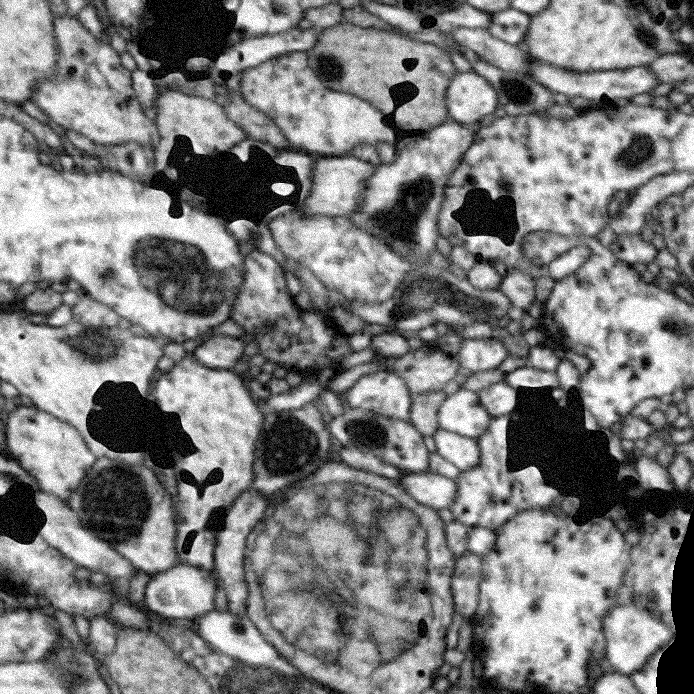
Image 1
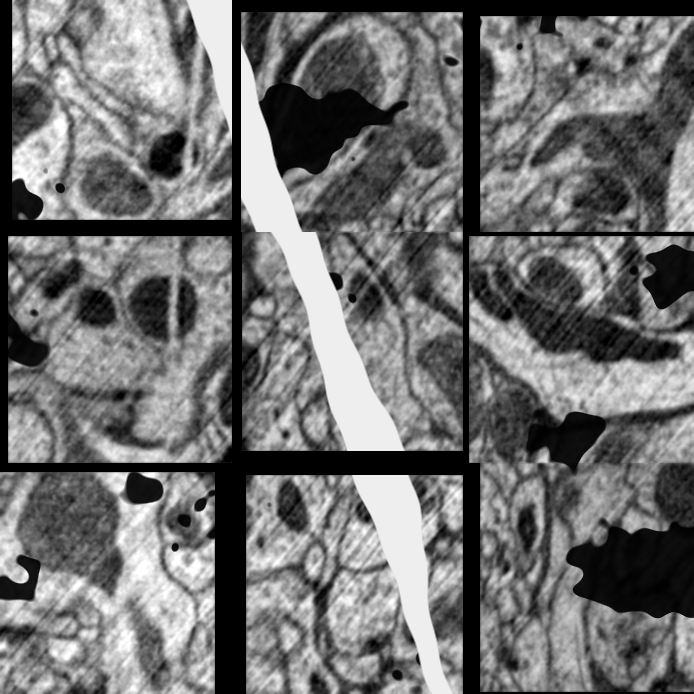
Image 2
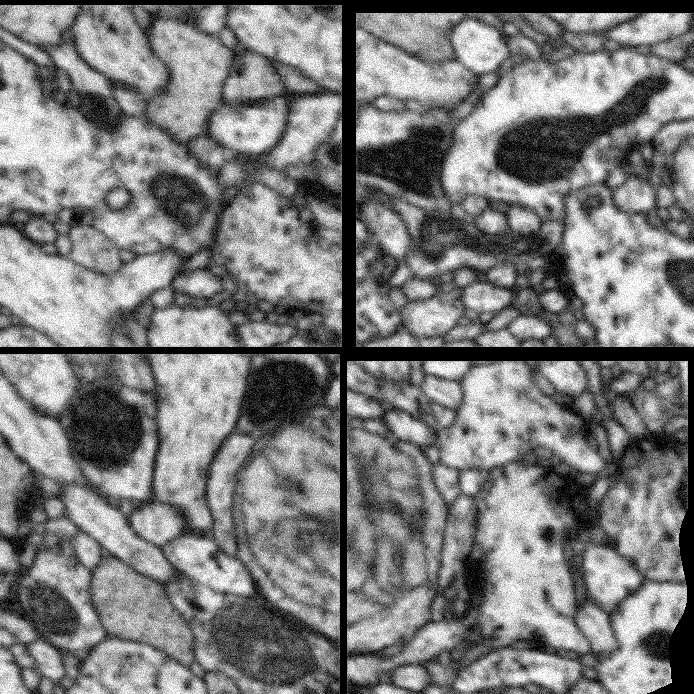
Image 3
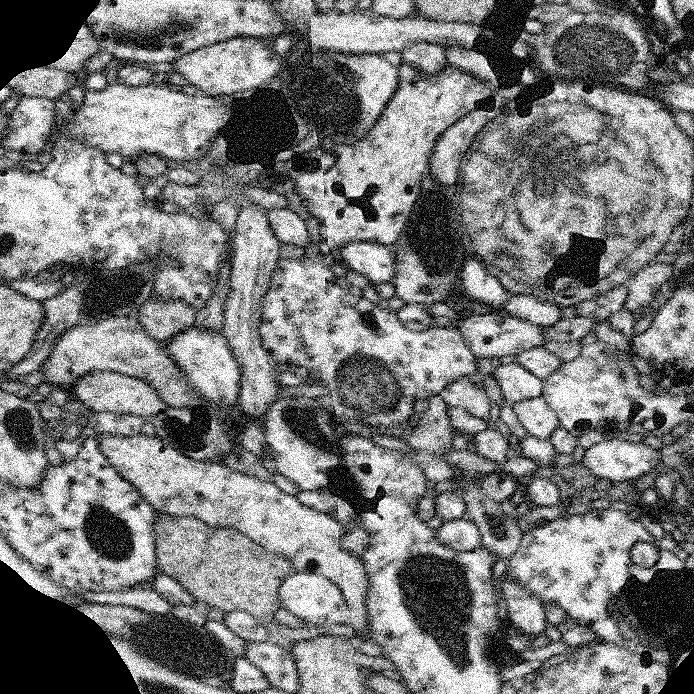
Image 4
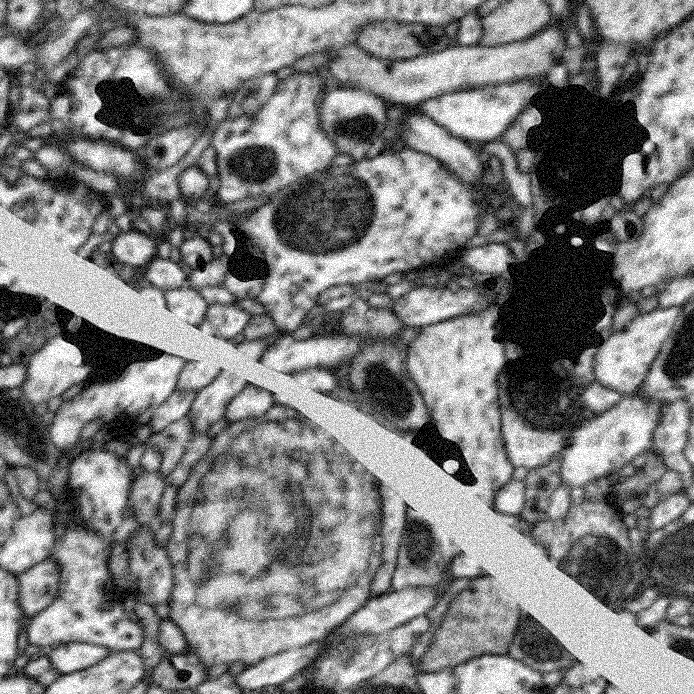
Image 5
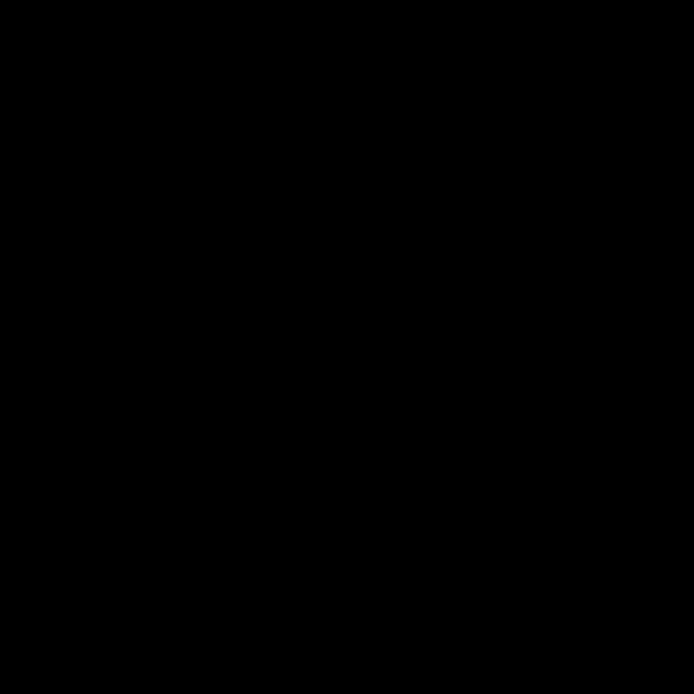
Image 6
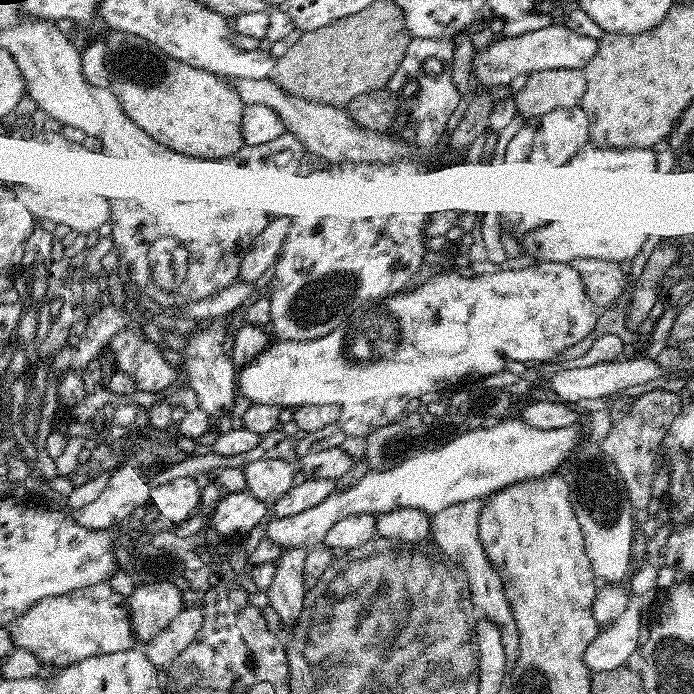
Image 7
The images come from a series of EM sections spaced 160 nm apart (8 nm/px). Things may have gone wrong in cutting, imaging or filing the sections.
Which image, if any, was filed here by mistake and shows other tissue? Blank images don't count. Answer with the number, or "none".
2

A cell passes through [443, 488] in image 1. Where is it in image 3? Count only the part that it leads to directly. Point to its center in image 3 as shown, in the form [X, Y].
[408, 428]

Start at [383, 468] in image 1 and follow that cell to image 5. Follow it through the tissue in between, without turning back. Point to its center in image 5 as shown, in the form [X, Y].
[317, 380]

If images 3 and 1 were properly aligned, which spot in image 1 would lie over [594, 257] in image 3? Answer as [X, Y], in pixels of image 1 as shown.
[581, 311]

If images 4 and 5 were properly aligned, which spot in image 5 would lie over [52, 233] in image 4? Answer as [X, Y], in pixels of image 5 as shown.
[660, 95]

